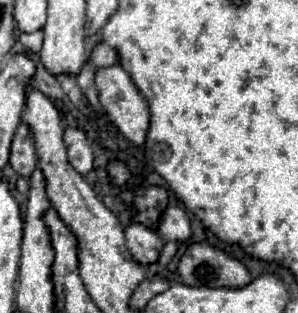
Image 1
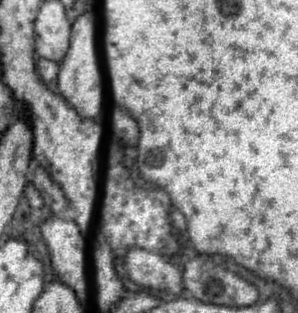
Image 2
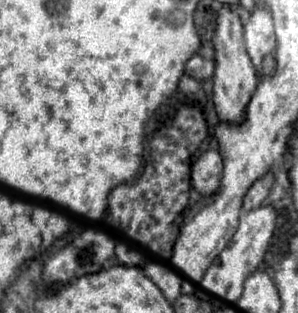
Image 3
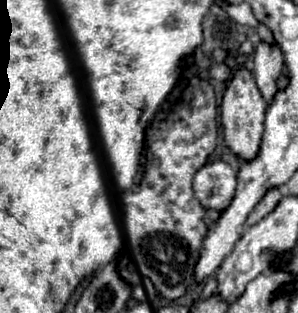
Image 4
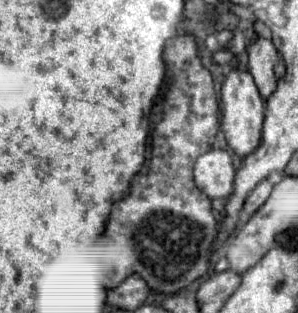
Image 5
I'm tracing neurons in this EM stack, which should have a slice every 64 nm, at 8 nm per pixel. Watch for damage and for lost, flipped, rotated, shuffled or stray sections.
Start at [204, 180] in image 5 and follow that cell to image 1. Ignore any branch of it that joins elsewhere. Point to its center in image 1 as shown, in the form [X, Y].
[78, 150]

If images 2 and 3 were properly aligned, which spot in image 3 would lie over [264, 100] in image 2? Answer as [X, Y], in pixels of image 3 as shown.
[21, 97]

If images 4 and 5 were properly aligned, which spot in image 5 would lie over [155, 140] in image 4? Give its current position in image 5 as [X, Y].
[161, 124]

